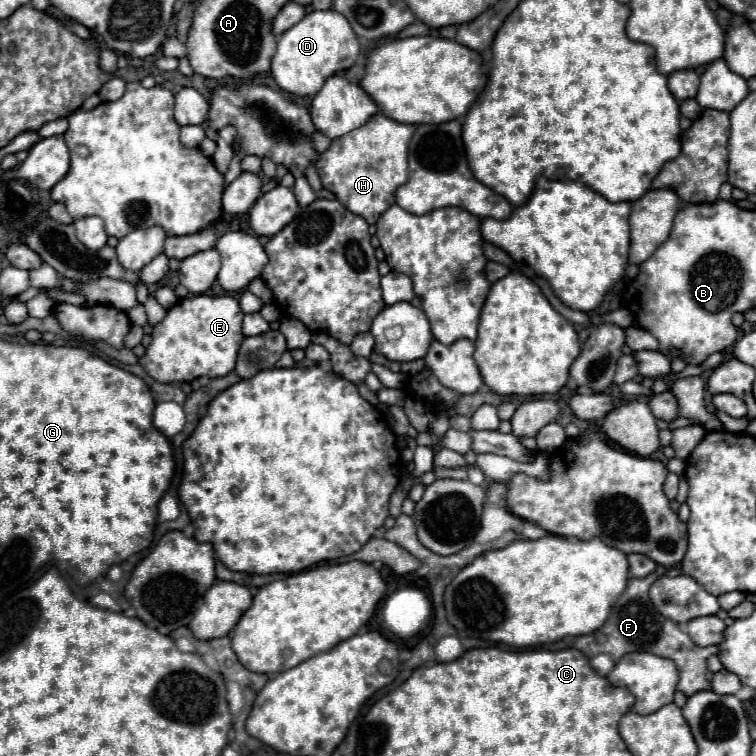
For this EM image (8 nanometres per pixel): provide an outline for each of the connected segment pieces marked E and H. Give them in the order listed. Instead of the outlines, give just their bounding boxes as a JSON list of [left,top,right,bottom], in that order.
[[140,296,244,382],[316,114,414,224]]

